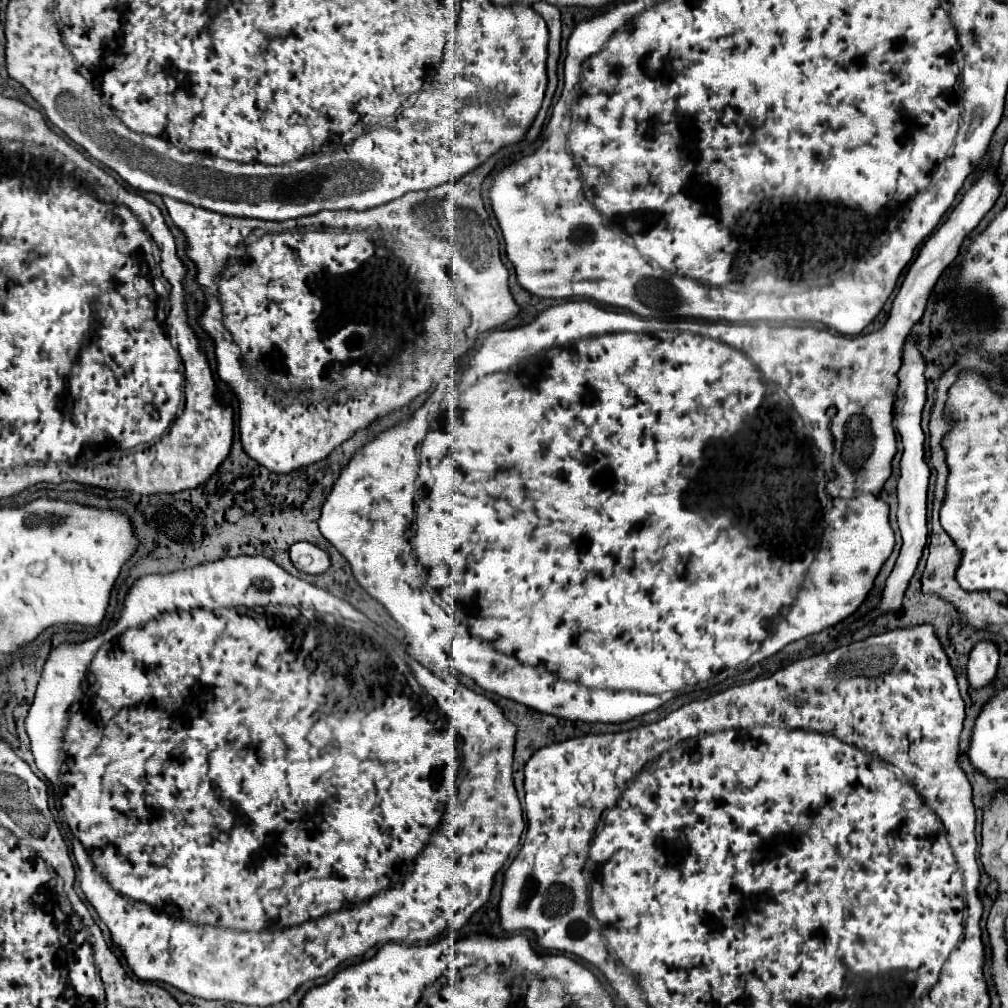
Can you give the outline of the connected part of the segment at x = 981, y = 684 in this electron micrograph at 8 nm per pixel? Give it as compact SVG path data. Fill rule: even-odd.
M979 642L967 664L967 680L973 690L983 690L987 684L993 682L997 674L997 662L999 662L999 652L993 642Z

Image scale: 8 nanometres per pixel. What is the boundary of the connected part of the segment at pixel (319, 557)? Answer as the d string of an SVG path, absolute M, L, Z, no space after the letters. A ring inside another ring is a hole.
M295 542L289 556L293 566L305 574L323 574L331 566L329 554L311 542Z

